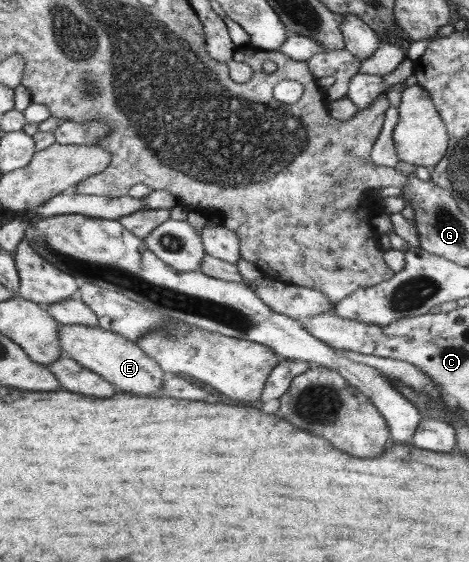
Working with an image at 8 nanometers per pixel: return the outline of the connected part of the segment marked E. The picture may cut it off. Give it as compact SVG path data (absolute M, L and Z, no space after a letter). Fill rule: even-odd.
M59 325L59 340L65 356L110 382L117 390L135 396L160 396L166 372L139 345L116 332L98 326Z

